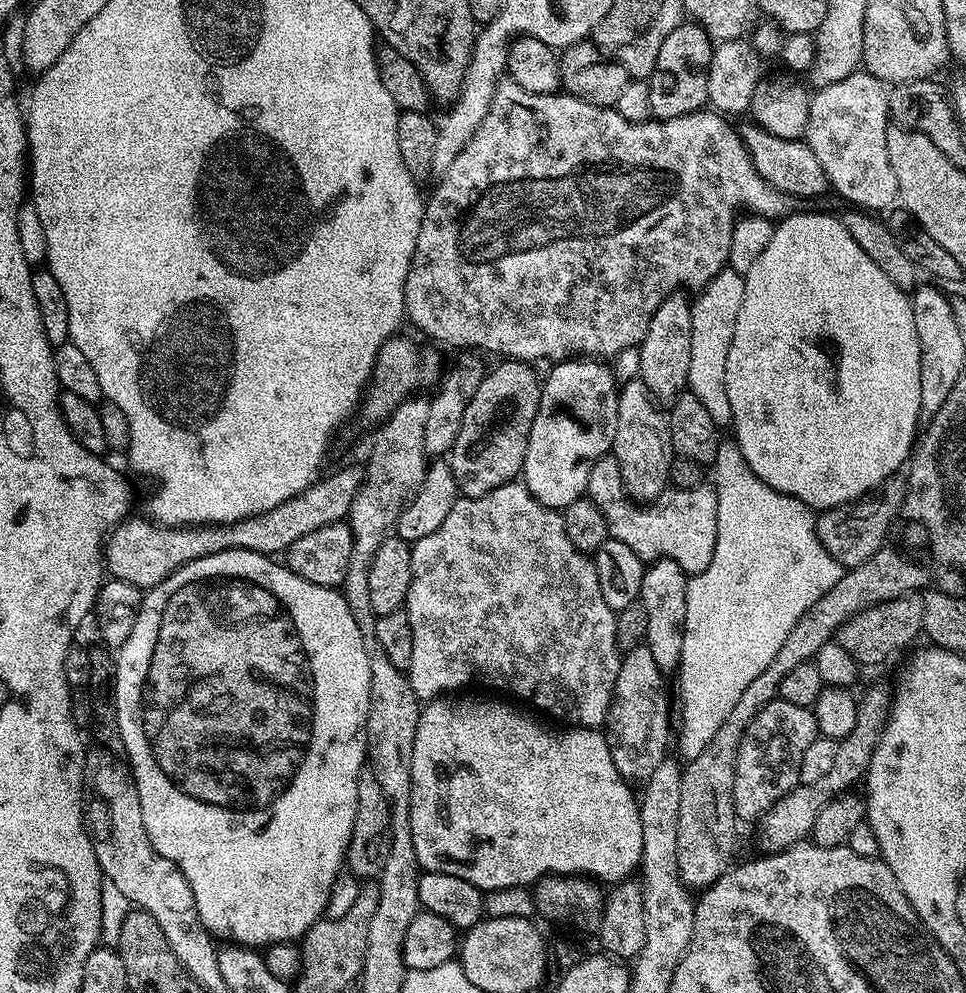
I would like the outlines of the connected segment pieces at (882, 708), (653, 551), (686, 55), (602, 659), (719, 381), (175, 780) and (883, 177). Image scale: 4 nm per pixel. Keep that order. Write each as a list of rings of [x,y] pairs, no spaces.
[[[876,684],[869,690],[865,696],[861,695],[858,700],[858,722],[854,722],[853,730],[842,741],[836,749],[836,761],[830,770],[830,774],[824,777],[822,783],[814,784],[812,792],[798,792],[794,788],[791,792],[783,793],[771,806],[776,809],[773,812],[771,808],[763,813],[764,816],[764,844],[765,849],[779,850],[787,848],[789,844],[796,843],[797,840],[803,840],[812,831],[812,823],[815,816],[826,801],[824,787],[828,787],[832,794],[843,793],[849,789],[850,784],[855,780],[865,779],[866,773],[872,767],[872,755],[878,746],[878,742],[884,733],[884,727],[888,725],[888,714],[892,711],[892,697],[894,695],[891,687],[887,688],[884,684]]]
[[[604,460],[594,462],[586,496],[602,510],[611,539],[626,542],[645,562],[674,560],[686,574],[695,574],[710,566],[718,542],[718,498],[711,487],[669,487],[657,500],[637,502],[626,495],[623,484],[604,480],[604,466]]]
[[[682,22],[658,50],[656,65],[646,83],[650,90],[650,110],[658,120],[682,118],[682,114],[699,112],[708,104],[708,67],[714,42],[706,30],[695,22]]]
[[[522,482],[503,484],[490,490],[490,494],[460,496],[445,512],[438,527],[431,529],[421,540],[415,541],[411,550],[412,577],[403,611],[407,612],[410,618],[410,630],[414,634],[414,654],[410,666],[406,669],[406,675],[414,694],[421,702],[455,693],[455,688],[464,688],[477,680],[478,683],[489,684],[492,688],[505,688],[506,691],[529,700],[534,707],[541,708],[560,720],[568,720],[564,722],[578,728],[599,729],[607,721],[622,659],[616,641],[617,613],[613,612],[610,606],[606,606],[606,598],[602,598],[602,586],[598,580],[595,559],[574,546],[574,542],[570,542],[563,511],[542,506],[542,502],[535,500]]]
[[[730,267],[716,275],[706,287],[699,289],[700,296],[691,305],[692,310],[692,345],[690,346],[690,374],[688,388],[710,410],[717,425],[724,426],[732,419],[730,398],[726,394],[726,358],[734,338],[734,326],[738,310],[742,310],[744,293],[744,273],[735,272]]]
[[[227,548],[209,556],[203,556],[184,564],[176,572],[168,573],[168,577],[161,584],[147,589],[143,593],[140,609],[136,611],[134,630],[130,630],[130,638],[115,653],[116,680],[115,704],[116,720],[121,728],[121,740],[124,743],[127,763],[133,780],[136,782],[138,798],[142,802],[142,822],[146,826],[146,834],[154,846],[154,850],[167,860],[177,861],[182,874],[187,880],[198,882],[194,891],[196,894],[196,914],[200,927],[213,937],[223,938],[228,942],[243,944],[245,948],[263,949],[270,944],[287,944],[299,941],[314,926],[317,920],[324,916],[324,907],[328,905],[330,890],[334,886],[336,877],[341,875],[346,864],[348,854],[348,839],[354,830],[356,811],[358,810],[358,778],[360,772],[366,767],[366,722],[368,721],[368,645],[364,635],[358,630],[358,622],[354,622],[354,614],[346,602],[343,591],[327,588],[321,584],[310,582],[283,563],[275,564],[272,556],[264,556],[260,552],[251,552],[245,548]]]
[[[857,70],[842,78],[842,82],[834,82],[815,94],[809,102],[806,143],[814,152],[814,158],[822,162],[825,181],[838,195],[852,196],[856,203],[853,205],[883,213],[883,208],[895,205],[900,195],[898,178],[894,178],[886,154],[889,89],[877,76]]]

